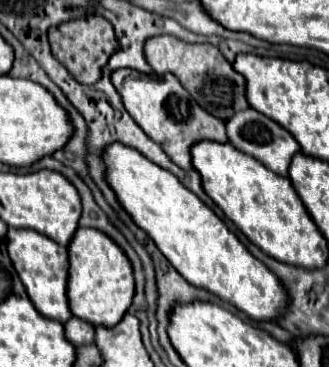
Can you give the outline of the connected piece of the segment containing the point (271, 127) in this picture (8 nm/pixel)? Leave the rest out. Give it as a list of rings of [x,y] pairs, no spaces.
[[[246,109],[240,111],[238,115],[234,115],[232,119],[226,121],[226,129],[228,129],[228,139],[230,145],[234,145],[236,149],[244,151],[246,155],[252,155],[254,159],[258,159],[260,163],[264,163],[270,171],[278,173],[278,175],[288,175],[288,167],[292,157],[300,151],[298,141],[284,129],[280,127],[276,121],[268,119],[266,115],[258,113],[256,109]]]

